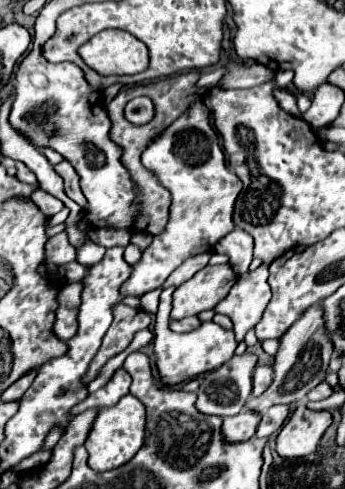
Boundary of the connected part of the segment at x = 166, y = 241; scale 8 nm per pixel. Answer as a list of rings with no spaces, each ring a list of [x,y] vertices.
[[[200,99],[144,149],[142,165],[170,191],[172,203],[164,231],[154,237],[152,245],[142,253],[142,259],[132,267],[130,277],[122,285],[122,295],[134,297],[162,287],[184,259],[200,251],[212,251],[214,245],[234,229],[234,201],[242,191],[242,181],[226,165],[218,135],[210,125],[210,111]]]

